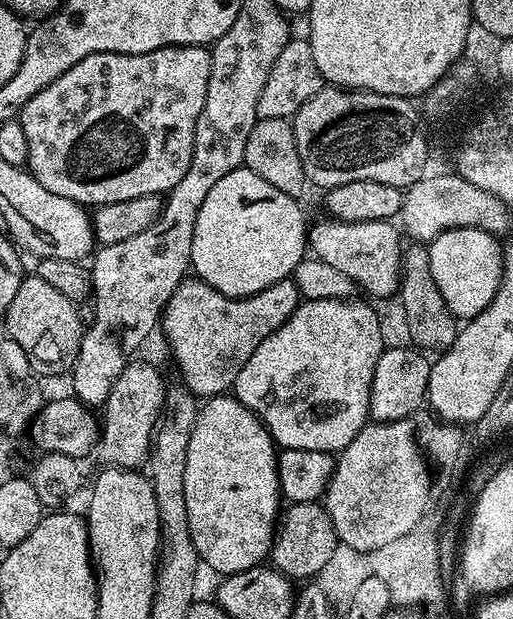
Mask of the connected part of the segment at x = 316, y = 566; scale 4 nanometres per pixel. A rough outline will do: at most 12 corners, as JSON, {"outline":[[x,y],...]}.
{"outline":[[293,502],[279,519],[270,562],[312,580],[337,545],[320,502]]}

